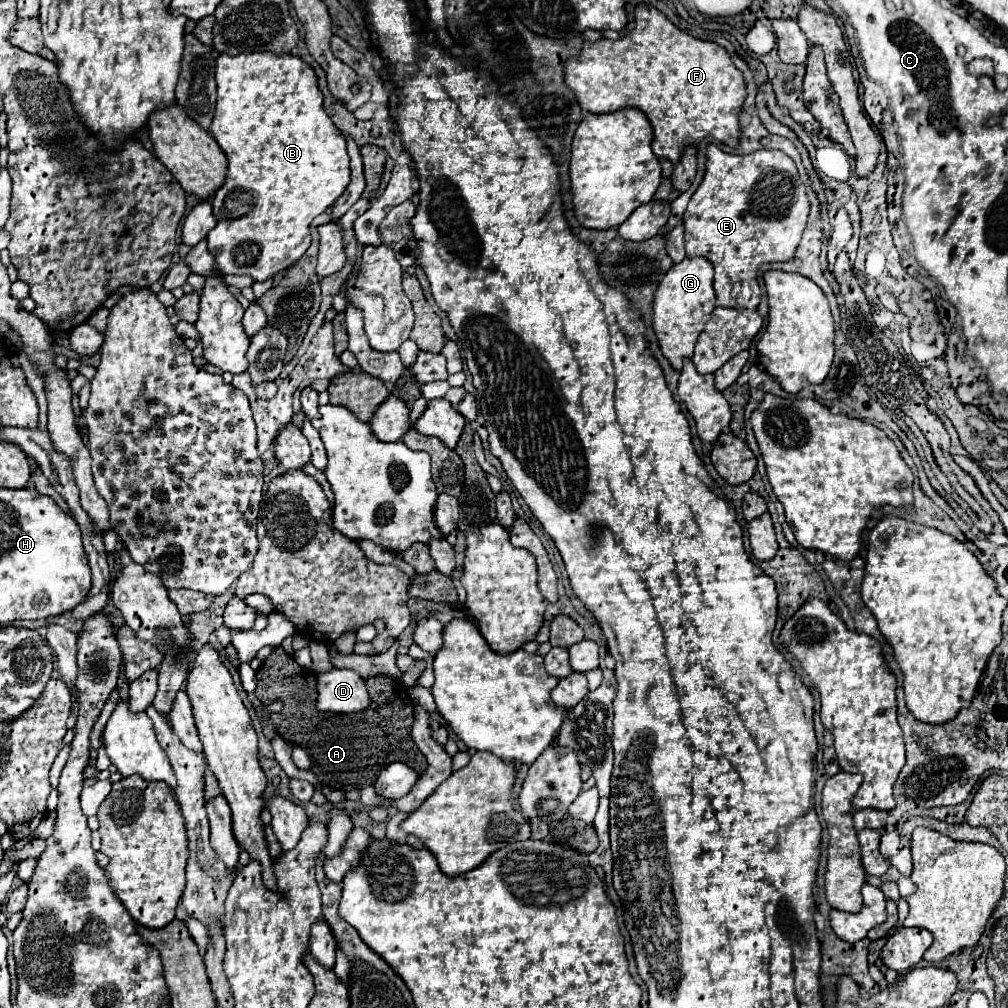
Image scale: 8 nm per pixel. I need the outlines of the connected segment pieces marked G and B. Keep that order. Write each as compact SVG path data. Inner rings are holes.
M684 258L664 274L658 290L654 292L652 328L656 332L664 358L668 358L668 362L676 370L682 368L682 358L692 358L696 338L704 330L704 318L716 308L712 274L712 264L706 258Z
M252 52L252 54L238 54L238 56L220 54L218 60L216 60L216 84L218 84L218 100L216 100L214 120L212 120L212 126L210 126L208 132L214 136L214 140L218 142L218 146L222 148L222 152L228 158L228 174L226 174L224 184L218 188L218 192L212 198L216 226L206 236L208 250L214 254L218 270L222 274L250 276L250 278L254 278L254 282L264 282L266 278L272 278L278 272L290 268L308 250L308 246L310 246L310 232L308 232L310 222L320 212L324 212L328 206L332 206L350 182L350 168L348 168L350 158L348 158L348 152L346 152L346 142L344 142L342 132L334 126L334 122L330 120L326 110L322 108L324 96L318 88L318 78L316 78L314 70L302 58L298 58L294 54L276 56L276 54L270 54L270 52Z

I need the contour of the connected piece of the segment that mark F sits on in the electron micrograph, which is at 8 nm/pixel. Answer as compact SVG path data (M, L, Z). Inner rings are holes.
M638 4L634 8L634 28L622 38L600 38L596 42L584 42L576 58L564 62L564 82L574 92L578 106L584 112L606 114L624 106L638 108L646 114L652 124L652 152L658 158L678 162L684 146L698 142L700 138L712 136L722 144L736 146L740 138L738 112L742 108L746 86L742 72L732 66L728 52L706 40L698 40L682 30L678 30L660 10L648 4Z

